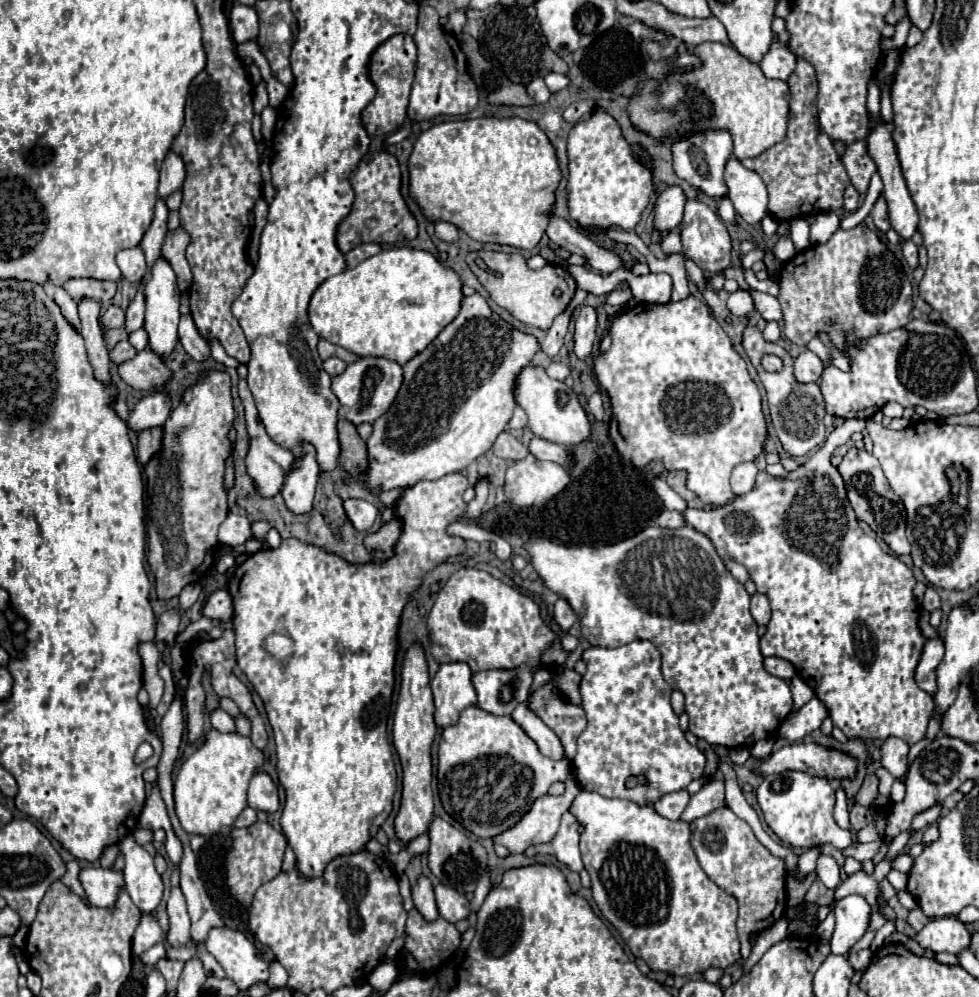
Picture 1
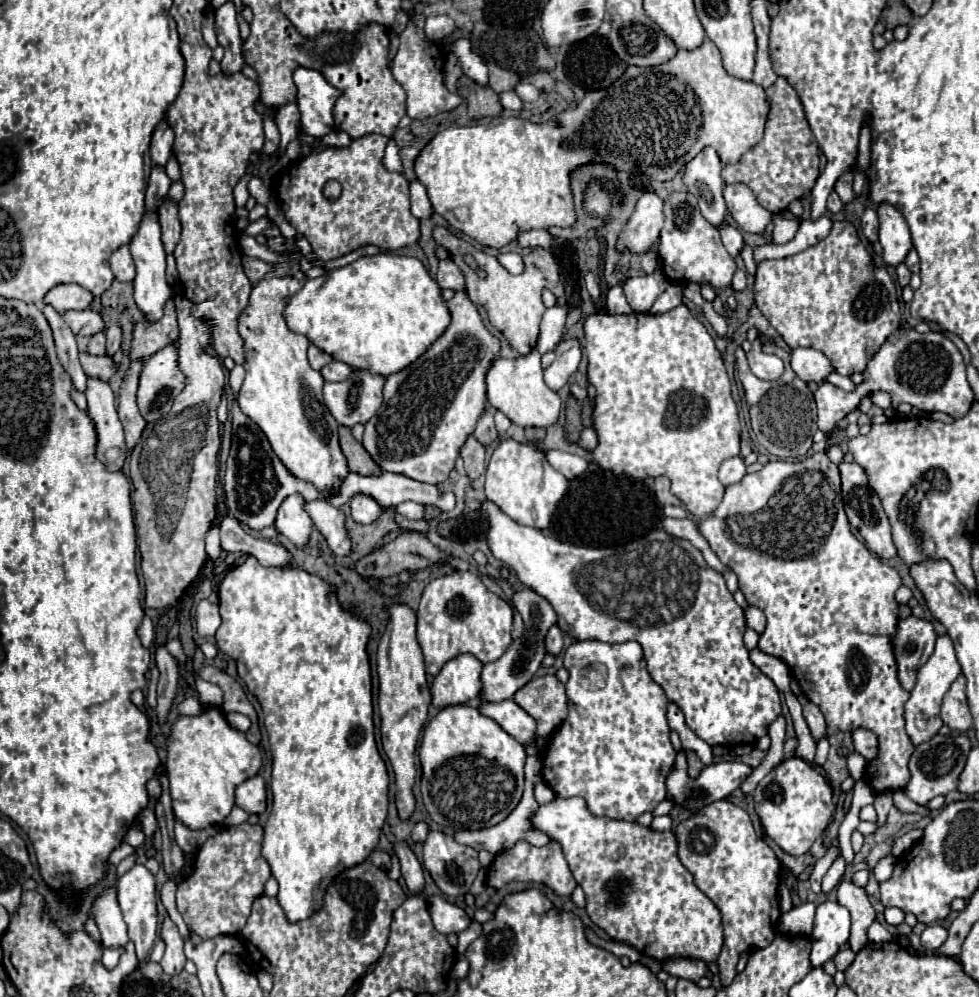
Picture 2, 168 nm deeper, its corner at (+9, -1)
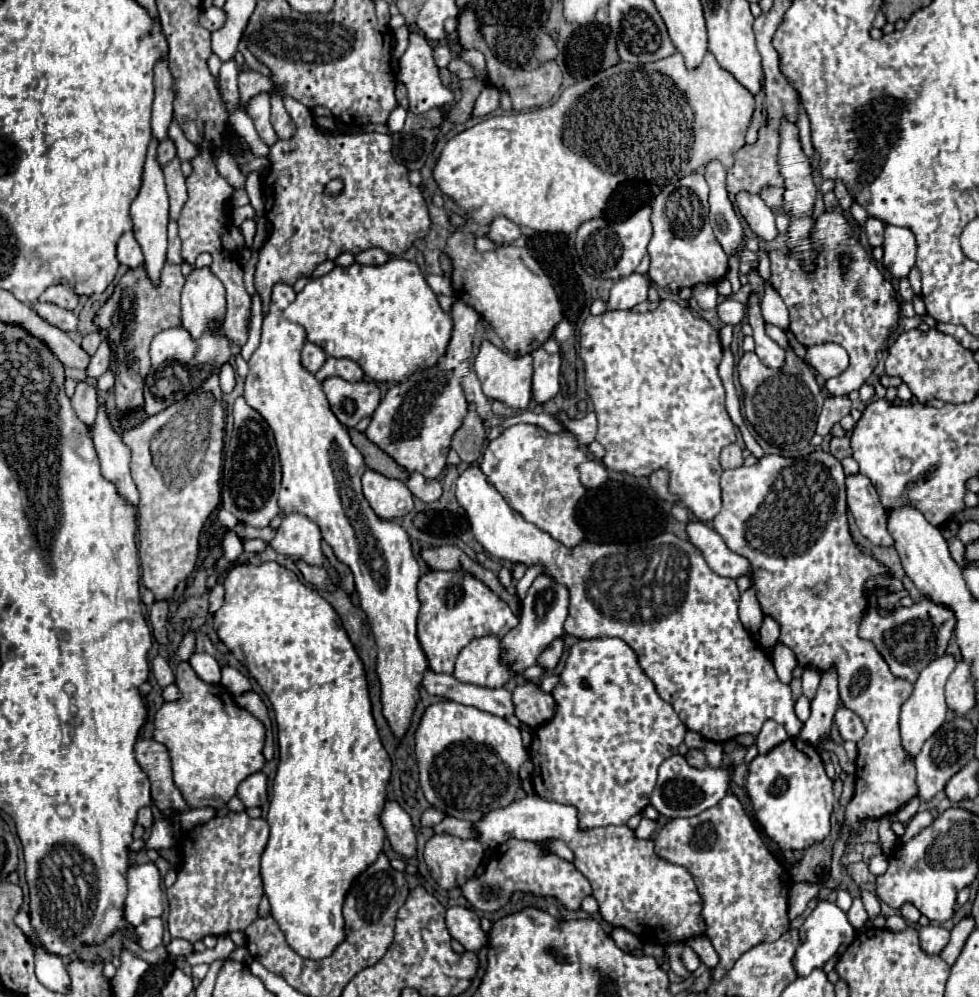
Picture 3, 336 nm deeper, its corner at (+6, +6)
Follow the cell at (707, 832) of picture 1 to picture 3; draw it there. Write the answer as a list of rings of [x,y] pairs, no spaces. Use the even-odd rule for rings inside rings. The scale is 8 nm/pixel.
[[[728,793],[718,805],[702,811],[696,817],[668,821],[654,835],[654,851],[660,859],[684,867],[692,875],[698,887],[702,899],[700,917],[704,919],[706,925],[704,935],[712,941],[720,957],[720,963],[712,969],[712,977],[710,977],[712,981],[720,981],[736,963],[736,959],[746,951],[750,951],[754,945],[764,941],[776,941],[790,929],[790,921],[788,921],[788,891],[792,885],[790,875],[780,867],[780,863],[766,849],[752,819],[746,815],[742,803],[732,793]]]

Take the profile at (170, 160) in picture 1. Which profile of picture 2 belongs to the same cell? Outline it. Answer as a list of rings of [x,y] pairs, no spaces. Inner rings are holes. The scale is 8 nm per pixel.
[[[163,120],[155,128],[153,140],[151,140],[151,160],[153,160],[153,166],[167,166],[171,154],[173,154],[173,130]]]

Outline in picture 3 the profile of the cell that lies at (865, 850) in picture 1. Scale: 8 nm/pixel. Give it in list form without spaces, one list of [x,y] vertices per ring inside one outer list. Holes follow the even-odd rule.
[[[796,883],[790,889],[790,899],[788,899],[788,917],[794,921],[800,917],[808,905],[810,899],[814,899],[820,891],[820,885],[806,885],[806,883]]]

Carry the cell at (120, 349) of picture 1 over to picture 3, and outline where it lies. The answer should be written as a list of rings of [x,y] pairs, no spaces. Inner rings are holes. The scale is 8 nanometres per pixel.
[[[88,333],[88,335],[84,335],[84,339],[82,339],[82,349],[84,349],[88,355],[94,355],[96,349],[98,349],[98,345],[100,345],[100,341],[102,341],[100,333]]]

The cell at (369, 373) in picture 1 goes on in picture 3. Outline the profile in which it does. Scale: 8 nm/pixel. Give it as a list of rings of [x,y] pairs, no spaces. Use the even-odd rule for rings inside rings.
[[[328,377],[322,381],[322,389],[344,427],[354,427],[362,417],[370,417],[380,403],[380,391],[372,381],[350,383],[342,377]]]

